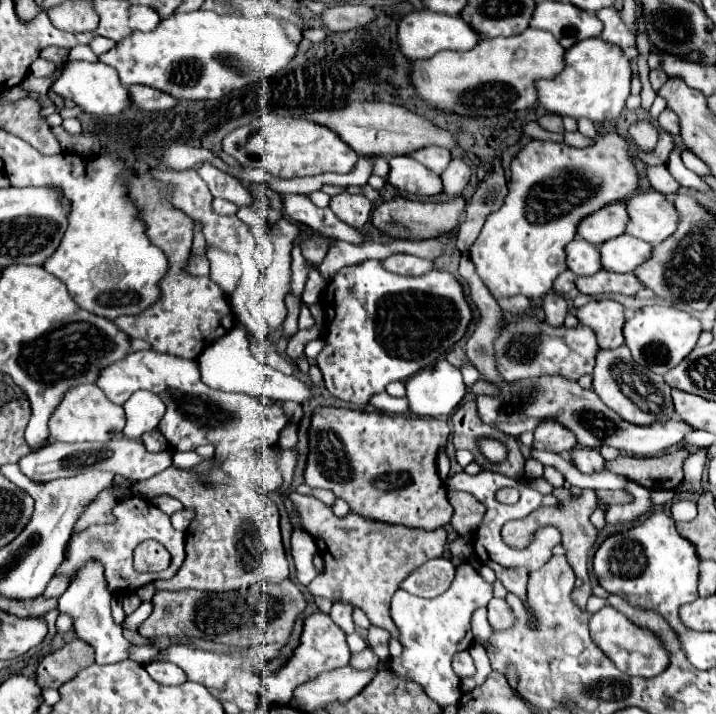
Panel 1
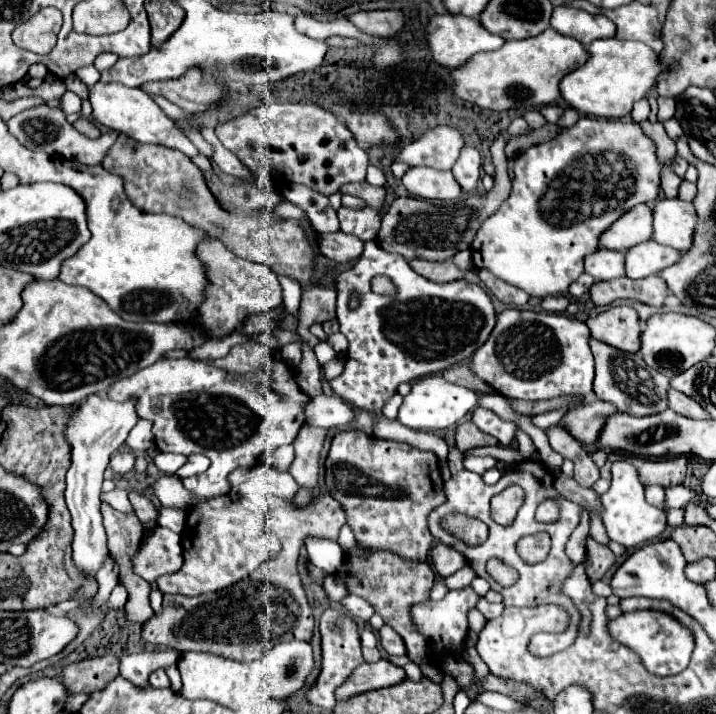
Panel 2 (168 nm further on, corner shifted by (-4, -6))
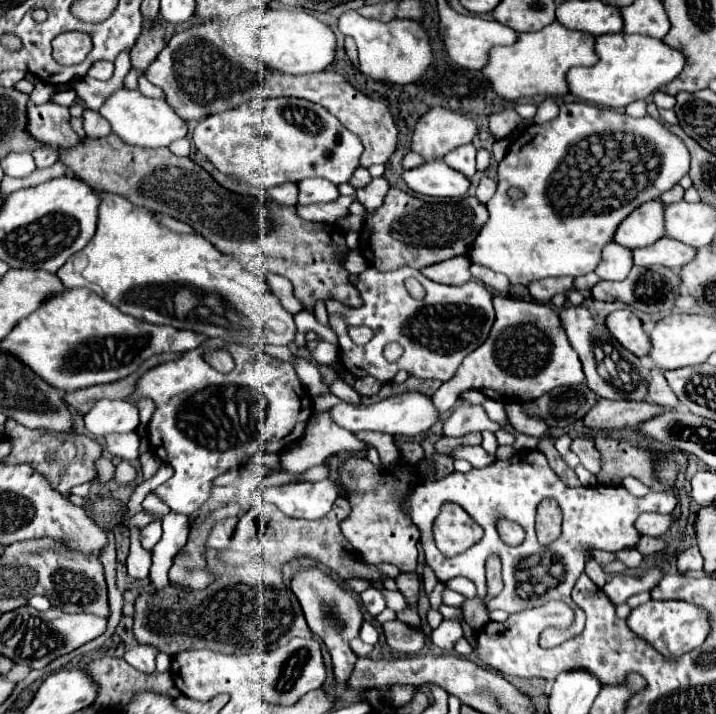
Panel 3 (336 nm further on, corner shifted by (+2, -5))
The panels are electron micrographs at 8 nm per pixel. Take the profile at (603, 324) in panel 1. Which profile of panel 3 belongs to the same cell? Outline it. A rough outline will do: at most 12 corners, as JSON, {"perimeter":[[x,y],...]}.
{"perimeter":[[630,310],[606,316],[610,334],[638,358],[648,354],[648,336]]}

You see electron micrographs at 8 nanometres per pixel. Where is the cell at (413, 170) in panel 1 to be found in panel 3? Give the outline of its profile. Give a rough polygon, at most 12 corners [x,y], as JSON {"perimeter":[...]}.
{"perimeter":[[442,160],[406,170],[410,190],[458,198],[470,182]]}

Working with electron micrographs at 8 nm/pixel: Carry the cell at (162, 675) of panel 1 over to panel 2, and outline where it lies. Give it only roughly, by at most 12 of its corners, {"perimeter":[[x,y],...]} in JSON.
{"perimeter":[[164,669],[150,675],[156,689],[170,687],[170,679]]}

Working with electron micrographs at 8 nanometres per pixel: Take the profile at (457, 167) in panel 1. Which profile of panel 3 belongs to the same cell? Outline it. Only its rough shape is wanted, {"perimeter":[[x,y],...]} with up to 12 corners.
{"perimeter":[[464,144],[444,162],[470,180],[476,172],[476,148]]}

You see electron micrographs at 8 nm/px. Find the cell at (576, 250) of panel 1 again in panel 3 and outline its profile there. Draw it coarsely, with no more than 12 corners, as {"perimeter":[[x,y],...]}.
{"perimeter":[[610,242],[596,266],[600,280],[624,280],[632,250]]}

